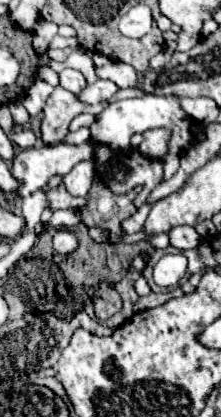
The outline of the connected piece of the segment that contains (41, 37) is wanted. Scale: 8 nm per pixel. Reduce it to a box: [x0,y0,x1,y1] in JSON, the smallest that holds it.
[30,19,58,55]

